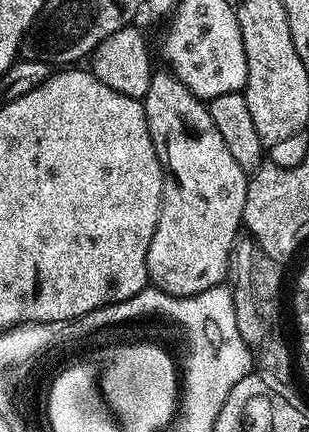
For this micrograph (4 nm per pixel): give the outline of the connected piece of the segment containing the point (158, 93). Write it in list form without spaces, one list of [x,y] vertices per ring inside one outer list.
[[[151,73],[144,105],[152,144],[164,171],[160,220],[152,236],[152,244],[148,244],[146,277],[155,290],[163,290],[177,298],[190,298],[213,286],[223,285],[222,277],[230,266],[230,253],[234,250],[238,229],[241,231],[244,226],[242,213],[248,176],[242,171],[240,164],[236,164],[232,152],[228,152],[220,132],[216,132],[209,105],[191,90],[184,88],[184,84],[180,84],[173,74]]]

